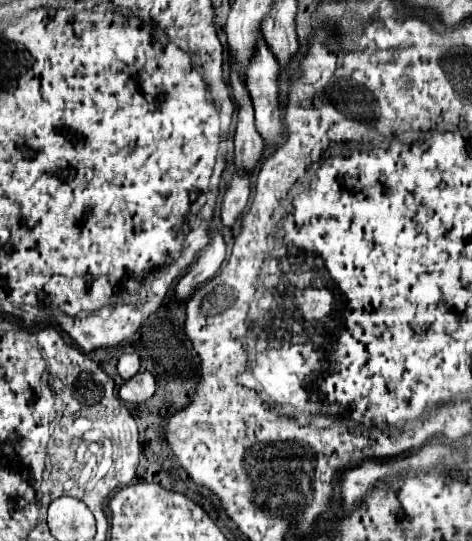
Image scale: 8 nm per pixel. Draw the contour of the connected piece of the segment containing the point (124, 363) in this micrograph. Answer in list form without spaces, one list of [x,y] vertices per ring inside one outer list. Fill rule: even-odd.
[[[121,354],[117,370],[119,370],[123,380],[133,378],[139,372],[139,356],[137,354]]]

